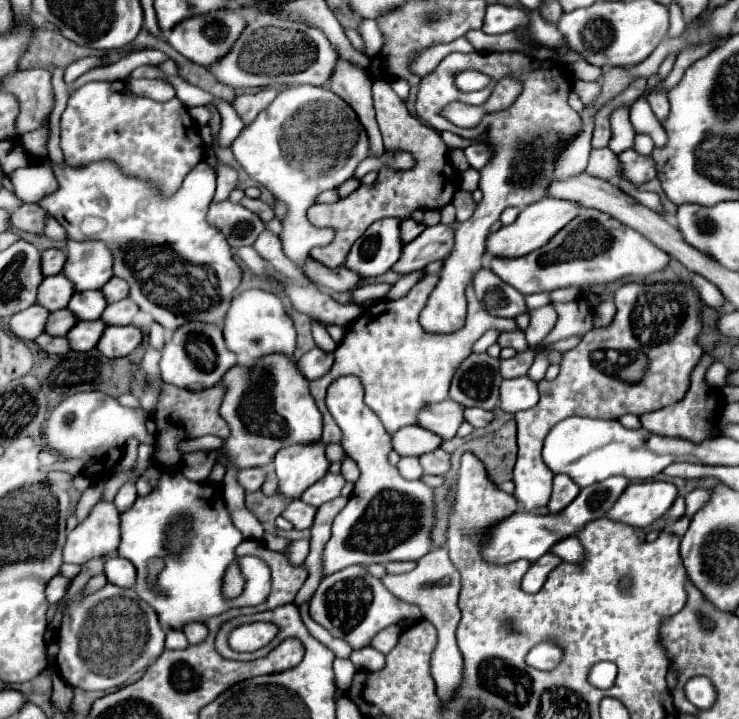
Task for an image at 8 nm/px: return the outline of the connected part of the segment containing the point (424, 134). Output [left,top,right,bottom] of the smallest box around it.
[307,79,459,267]

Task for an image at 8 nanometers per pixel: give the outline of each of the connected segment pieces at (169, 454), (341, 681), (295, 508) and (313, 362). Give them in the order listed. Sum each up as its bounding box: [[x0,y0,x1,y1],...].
[[151,381,229,471],[333,658,356,693],[283,499,315,529],[297,349,333,381]]

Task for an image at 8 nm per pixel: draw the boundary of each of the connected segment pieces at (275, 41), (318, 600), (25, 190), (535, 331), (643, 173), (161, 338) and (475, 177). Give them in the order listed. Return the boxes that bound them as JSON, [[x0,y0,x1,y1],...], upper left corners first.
[[209,15,337,89],[309,565,421,649],[9,159,59,203],[525,305,557,347],[617,149,655,185],[149,321,165,349],[461,167,479,191]]

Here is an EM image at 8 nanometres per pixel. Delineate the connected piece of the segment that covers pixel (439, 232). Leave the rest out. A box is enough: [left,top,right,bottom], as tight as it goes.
[391,225,453,273]

